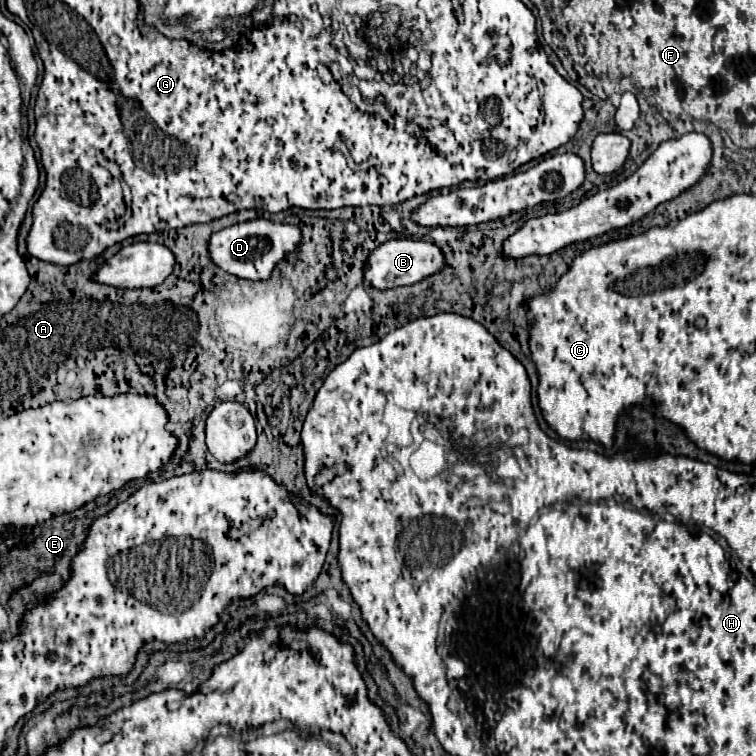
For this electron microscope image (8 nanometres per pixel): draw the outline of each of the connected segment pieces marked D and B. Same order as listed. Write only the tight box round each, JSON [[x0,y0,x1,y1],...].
[[209,218,301,280],[365,240,443,290]]

